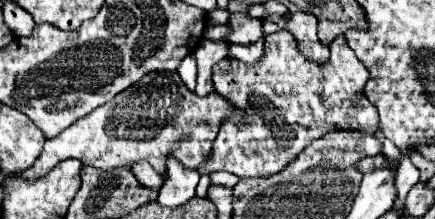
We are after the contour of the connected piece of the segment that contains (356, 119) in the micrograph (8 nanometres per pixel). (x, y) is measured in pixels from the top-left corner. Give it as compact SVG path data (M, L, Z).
M287 31L273 33L273 41L265 41L263 57L259 63L241 63L237 59L223 59L213 67L213 83L215 91L225 97L237 111L223 119L217 139L213 143L211 155L207 161L199 165L199 173L227 171L237 177L271 177L283 171L295 155L299 155L307 145L315 139L321 139L329 131L361 131L361 133L377 133L379 115L375 107L363 97L363 87L367 83L367 67L357 59L355 51L347 45L345 37L337 37L331 45L331 63L327 67L315 67L315 63L307 63L299 51L295 51L295 39L287 35Z

